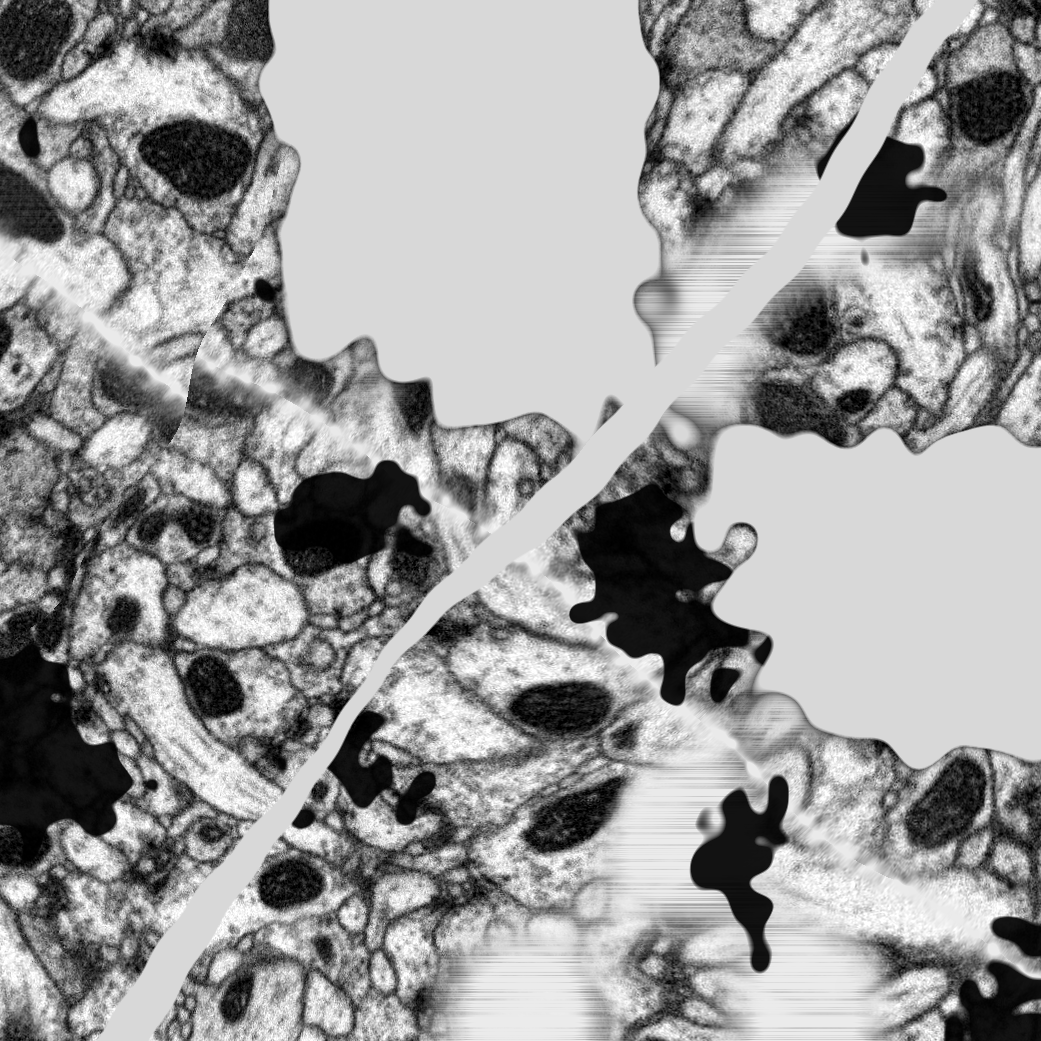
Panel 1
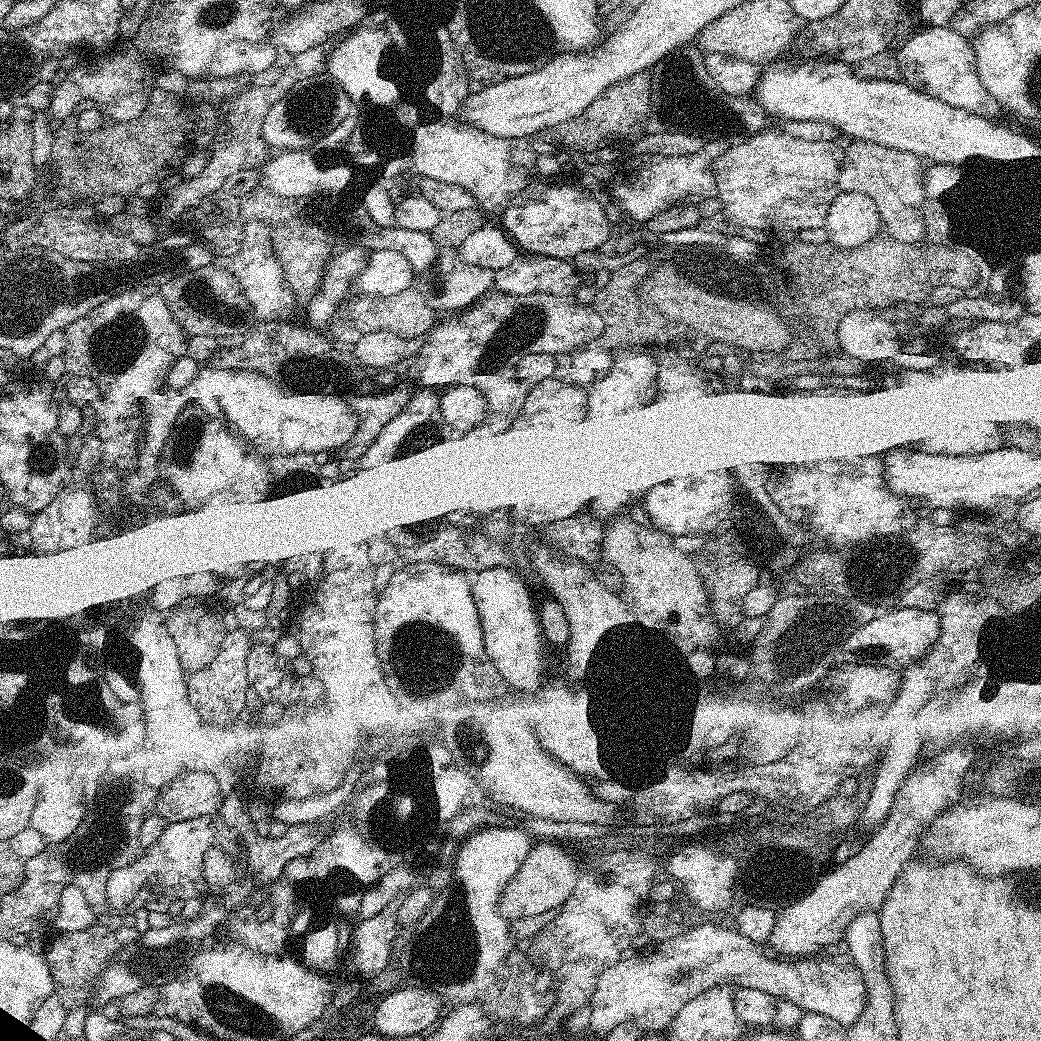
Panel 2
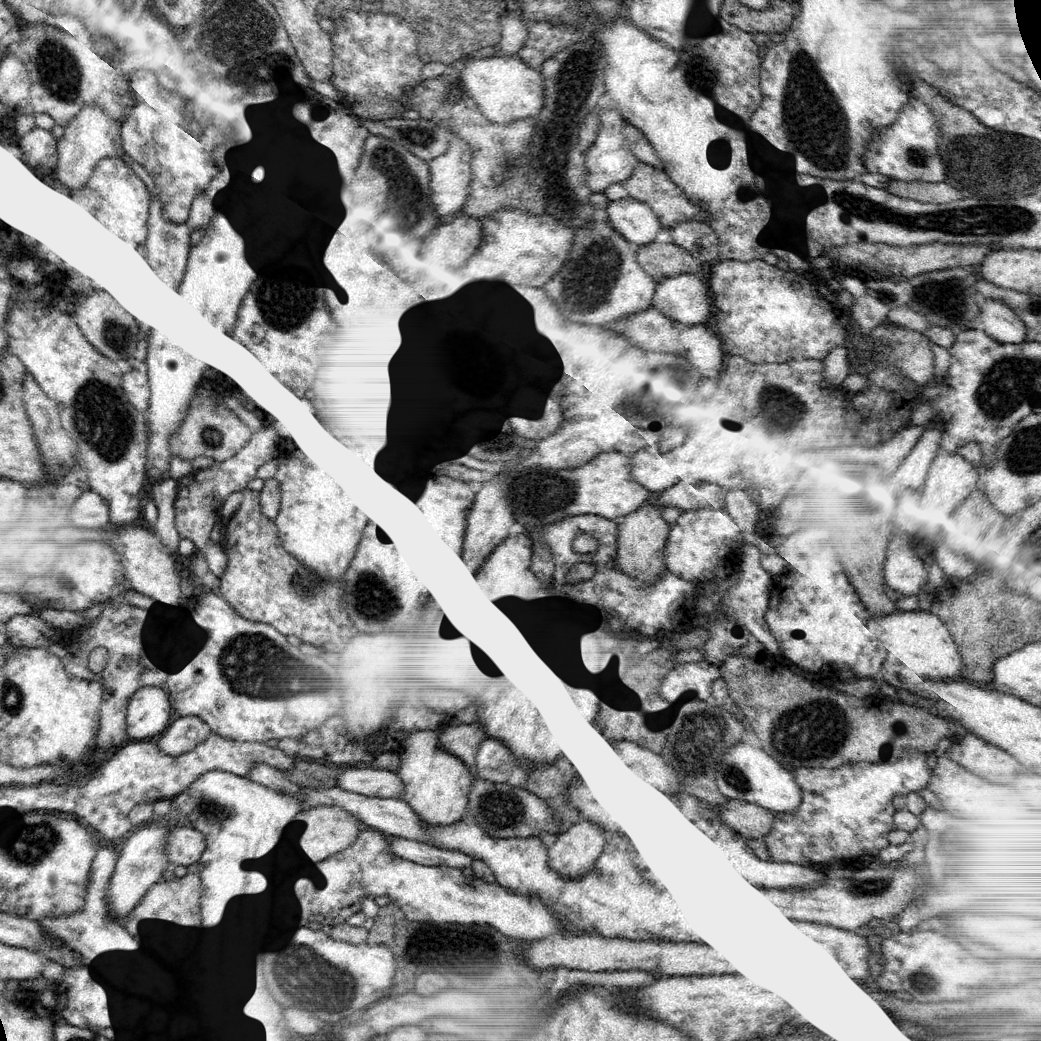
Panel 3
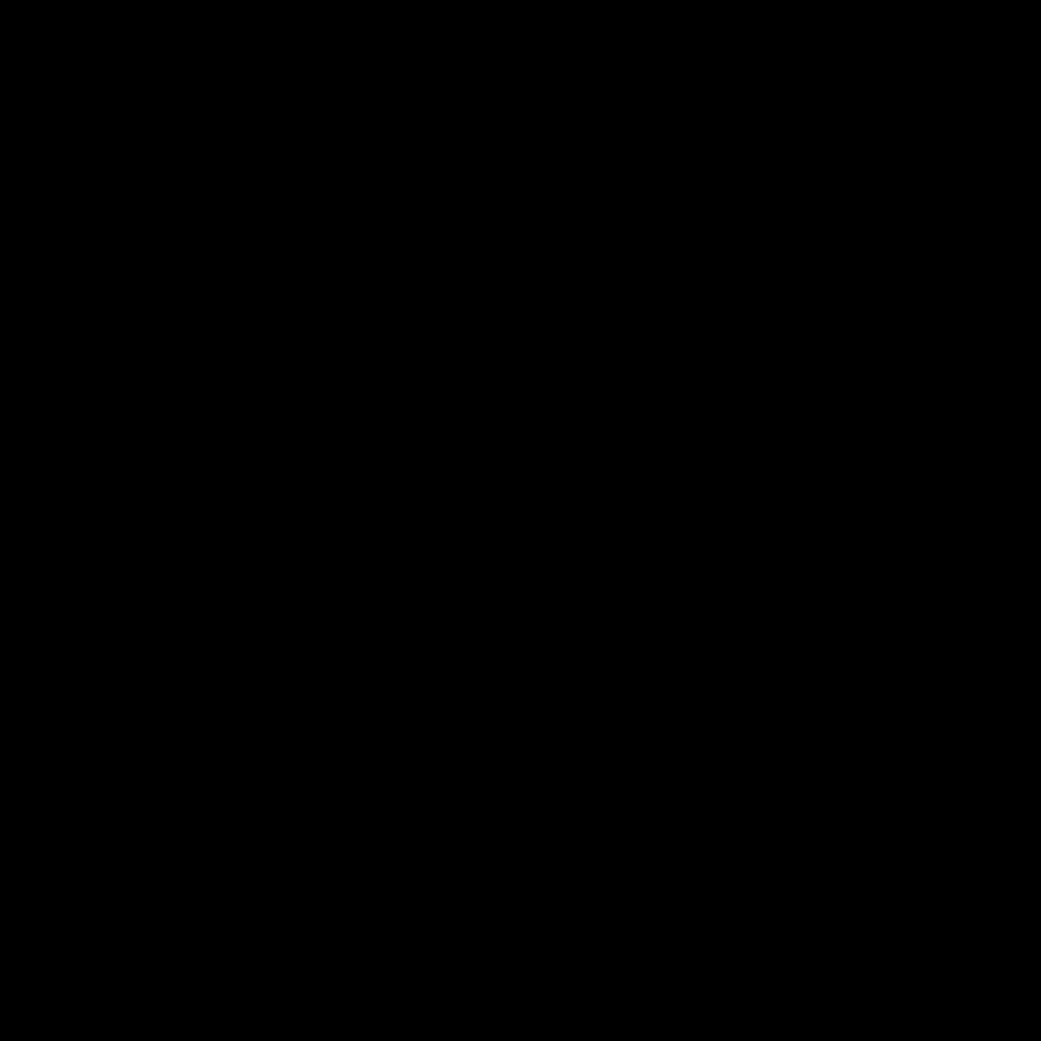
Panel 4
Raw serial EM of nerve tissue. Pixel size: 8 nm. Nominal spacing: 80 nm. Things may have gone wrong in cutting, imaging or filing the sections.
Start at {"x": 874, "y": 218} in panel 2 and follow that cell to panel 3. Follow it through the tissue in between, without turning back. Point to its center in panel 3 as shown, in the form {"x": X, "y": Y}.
{"x": 948, "y": 483}

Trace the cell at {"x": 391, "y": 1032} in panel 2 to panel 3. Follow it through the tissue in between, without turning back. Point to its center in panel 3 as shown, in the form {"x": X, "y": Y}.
{"x": 182, "y": 846}

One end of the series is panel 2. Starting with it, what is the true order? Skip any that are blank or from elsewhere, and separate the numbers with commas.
2, 1, 3

